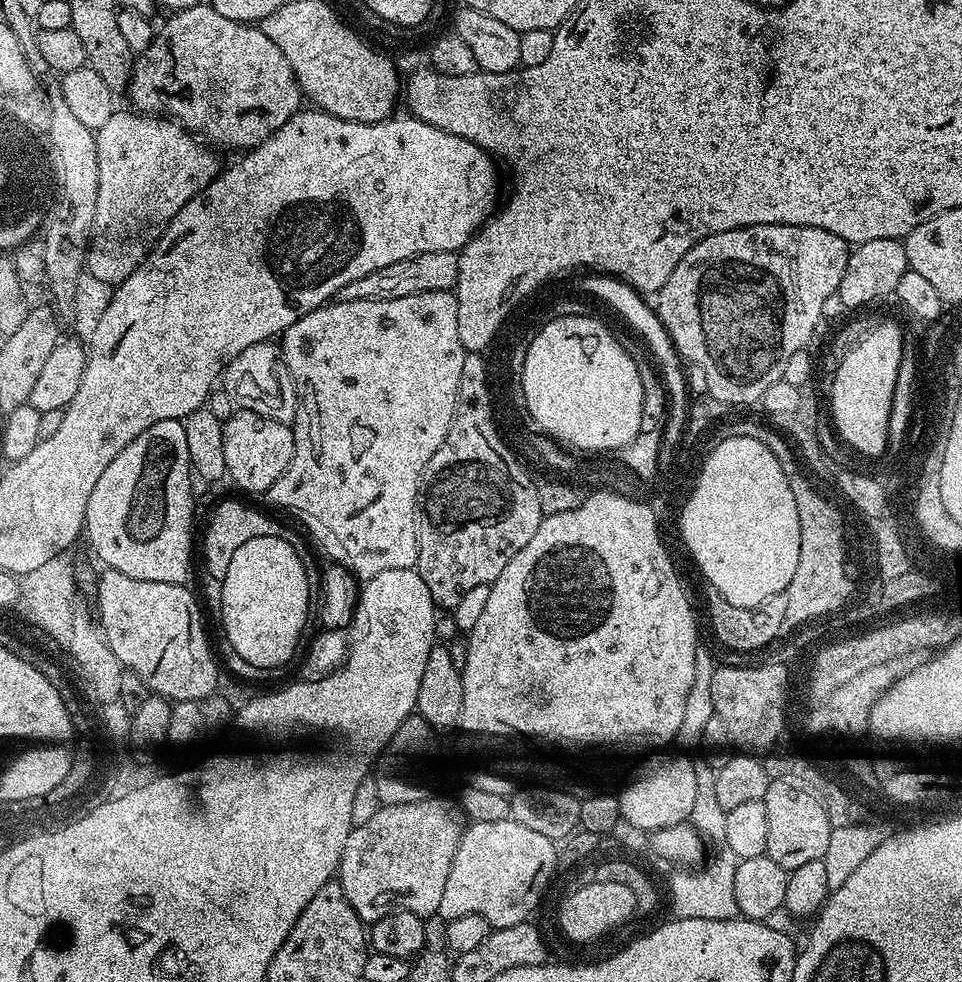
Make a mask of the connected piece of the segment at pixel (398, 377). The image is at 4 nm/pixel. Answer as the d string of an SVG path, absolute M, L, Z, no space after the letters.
M427 292L414 294L410 298L390 298L389 300L342 300L323 304L312 312L307 312L298 322L294 322L282 334L284 361L292 375L298 398L296 422L292 428L296 449L290 466L270 486L266 499L288 512L293 512L308 527L308 532L324 548L337 548L344 555L342 564L355 577L363 582L382 574L382 570L406 570L416 567L418 558L418 497L420 476L430 462L430 458L442 446L456 414L458 386L462 378L462 362L466 355L458 338L458 306L452 292Z

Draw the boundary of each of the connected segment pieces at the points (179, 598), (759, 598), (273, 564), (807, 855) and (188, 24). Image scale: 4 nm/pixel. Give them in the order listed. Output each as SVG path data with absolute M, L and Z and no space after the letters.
M113 568L101 571L100 581L96 584L96 612L100 615L98 628L104 641L114 650L114 658L127 671L138 674L153 696L162 696L169 702L182 700L207 700L219 682L216 673L216 660L204 633L204 616L194 593L184 584L170 582L146 582L142 578L130 578Z
M734 437L722 442L717 449L709 451L704 458L702 474L696 484L691 485L692 497L684 504L684 509L680 512L680 536L684 539L684 544L688 547L690 555L696 559L696 564L700 567L700 572L705 576L709 585L715 585L718 590L724 592L724 596L732 601L736 606L754 609L760 604L771 601L788 591L790 578L794 578L794 570L798 566L799 550L799 518L798 508L795 506L794 495L787 484L787 476L783 473L782 466L779 465L778 458L774 456L760 441L754 438Z
M253 540L245 544L232 560L225 589L225 613L219 619L219 627L227 628L228 636L239 656L251 660L253 664L278 664L288 653L297 655L298 649L293 640L302 640L304 623L308 620L308 567L305 562L296 560L295 553L279 540Z
M776 778L769 783L763 801L767 823L766 855L771 860L789 873L806 862L823 860L833 829L823 800L787 778Z
M197 2L193 8L181 8L175 14L169 16L172 17L164 25L159 25L149 48L135 57L132 83L126 89L127 95L132 95L131 107L135 111L177 121L183 128L188 129L197 137L203 138L209 145L217 146L216 144L221 144L224 148L240 148L239 150L256 148L263 140L271 138L294 113L301 111L302 93L299 82L291 70L290 62L286 60L282 50L262 32L260 27L253 26L251 23L240 23L231 21L230 18L224 18L208 2Z

